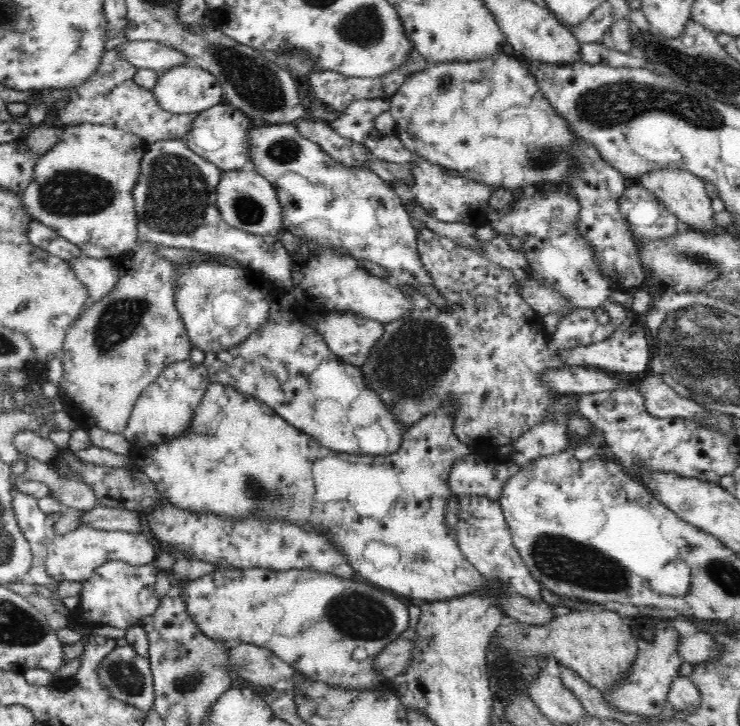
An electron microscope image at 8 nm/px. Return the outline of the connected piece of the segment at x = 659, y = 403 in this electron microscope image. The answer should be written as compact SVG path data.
M652 369L647 371L638 390L644 395L646 410L658 418L700 420L710 411L694 399L678 395Z

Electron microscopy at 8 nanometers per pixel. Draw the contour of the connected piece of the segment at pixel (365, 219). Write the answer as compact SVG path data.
M295 122L286 124L252 125L247 134L252 167L266 178L276 190L282 207L282 225L294 236L308 237L320 247L348 251L361 261L368 259L384 267L399 285L420 290L434 305L445 311L447 301L432 284L424 268L417 247L417 230L410 219L405 204L392 184L384 181L369 168L349 168L326 155L320 145L304 138Z

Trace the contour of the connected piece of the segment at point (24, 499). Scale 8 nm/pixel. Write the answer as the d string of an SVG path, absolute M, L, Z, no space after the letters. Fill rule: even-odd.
M15 490L12 508L20 530L29 544L44 544L50 528L46 515L38 508L38 499L19 490Z

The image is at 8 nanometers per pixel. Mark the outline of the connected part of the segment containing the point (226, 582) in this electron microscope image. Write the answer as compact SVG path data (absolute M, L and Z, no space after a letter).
M234 568L234 569L216 569L213 572L187 581L181 588L182 598L185 600L187 612L192 620L198 625L198 628L206 637L214 641L230 642L235 644L254 644L255 646L264 646L274 655L279 656L287 664L290 664L299 677L312 680L314 682L326 682L334 687L346 687L346 689L378 689L380 683L385 683L384 677L374 672L374 660L376 655L380 654L390 642L394 642L396 637L401 636L408 628L408 609L398 598L391 596L390 593L384 594L382 589L377 586L368 586L362 582L352 582L356 579L342 578L328 572L320 572L310 569L290 569L286 571L275 571L268 568Z

